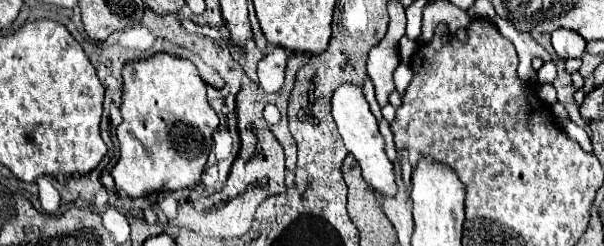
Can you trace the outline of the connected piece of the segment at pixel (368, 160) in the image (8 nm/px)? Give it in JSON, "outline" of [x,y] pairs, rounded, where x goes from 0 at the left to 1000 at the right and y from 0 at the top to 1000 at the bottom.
{"outline":[[[563,346],[553,386],[550,386],[550,476],[560,508],[560,533],[570,565],[570,589],[579,630],[593,654],[599,687],[599,720],[606,744],[619,768],[626,793],[656,793],[659,752],[656,752],[656,711],[652,711],[652,671],[639,630],[636,606],[636,557],[626,533],[626,492],[616,467],[609,411],[603,402],[603,378],[589,346]]]}

